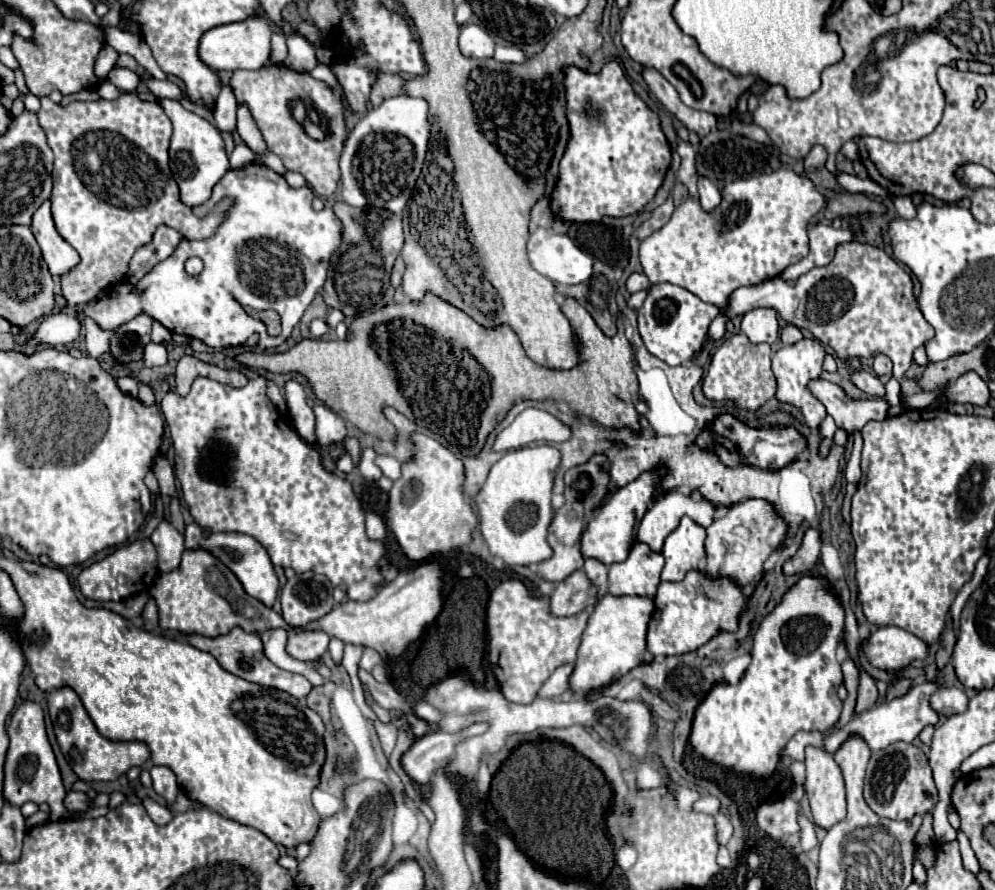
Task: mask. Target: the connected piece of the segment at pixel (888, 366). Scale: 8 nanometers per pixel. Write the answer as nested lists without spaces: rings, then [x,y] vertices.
[[[876,355],[874,357],[874,365],[872,365],[872,369],[874,369],[874,373],[878,375],[878,377],[882,377],[882,375],[892,375],[892,361],[886,357],[886,355]]]

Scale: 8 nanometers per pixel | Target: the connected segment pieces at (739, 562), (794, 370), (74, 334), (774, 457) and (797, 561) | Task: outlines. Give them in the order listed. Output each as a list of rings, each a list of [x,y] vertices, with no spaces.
[[[748,499],[730,507],[722,519],[716,519],[708,527],[708,557],[702,573],[708,579],[732,579],[738,587],[746,587],[754,577],[762,573],[764,561],[778,549],[780,541],[786,535],[786,523],[774,515],[772,505],[762,499]]]
[[[804,337],[804,339],[800,339],[798,343],[784,345],[782,349],[778,349],[778,351],[772,355],[772,371],[774,371],[776,379],[778,379],[778,393],[776,393],[776,399],[778,399],[780,403],[794,405],[794,407],[802,413],[802,417],[804,417],[804,421],[806,421],[806,425],[808,425],[810,429],[818,429],[820,423],[822,423],[822,419],[824,419],[824,415],[818,413],[818,399],[808,391],[808,383],[810,383],[812,379],[818,379],[820,373],[822,373],[824,355],[826,355],[826,351],[824,351],[822,343],[816,341],[816,339],[812,339],[812,337]]]
[[[64,311],[48,315],[40,321],[38,329],[26,337],[26,345],[66,345],[80,337],[82,321],[78,315]]]
[[[720,415],[714,421],[714,427],[712,429],[716,433],[728,437],[732,443],[736,443],[738,451],[736,453],[728,453],[728,449],[724,449],[722,445],[712,445],[710,431],[704,431],[702,435],[698,435],[696,443],[700,447],[704,447],[704,449],[714,451],[722,459],[722,463],[728,465],[728,467],[740,465],[740,463],[748,463],[748,465],[762,467],[762,469],[782,469],[782,467],[790,465],[796,459],[796,455],[806,449],[806,439],[798,431],[794,431],[794,429],[786,429],[786,427],[778,427],[778,429],[752,429],[752,427],[748,427],[746,423],[738,421],[732,415]]]
[[[806,529],[802,543],[792,559],[782,565],[784,575],[808,575],[816,569],[822,555],[822,533],[818,529]]]

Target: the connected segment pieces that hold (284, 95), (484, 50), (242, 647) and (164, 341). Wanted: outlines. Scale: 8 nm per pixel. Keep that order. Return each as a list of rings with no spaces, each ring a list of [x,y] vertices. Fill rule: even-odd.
[[[272,63],[256,71],[236,71],[228,81],[228,85],[234,91],[238,105],[246,105],[250,109],[250,115],[256,121],[268,151],[276,153],[288,171],[302,173],[304,179],[308,181],[308,187],[316,195],[332,195],[340,181],[338,159],[342,155],[342,147],[346,141],[346,117],[344,117],[346,107],[342,99],[326,83],[320,83],[318,79],[310,77],[310,73],[298,73],[288,69],[286,65],[272,65]],[[290,103],[292,107],[306,109],[306,115],[310,115],[312,123],[318,125],[322,135],[324,135],[324,119],[320,119],[320,113],[324,113],[324,117],[330,121],[330,127],[332,127],[332,119],[336,117],[336,133],[330,131],[330,135],[324,141],[310,139],[306,135],[304,125],[294,121],[296,117],[290,113]]]
[[[464,25],[460,29],[460,51],[464,57],[486,59],[495,50],[493,35],[482,25]]]
[[[150,599],[142,611],[142,619],[144,619],[144,625],[142,629],[144,631],[150,631],[150,633],[158,633],[158,635],[164,635],[168,639],[176,639],[176,641],[186,641],[190,643],[192,647],[200,649],[200,651],[206,651],[210,655],[216,657],[216,661],[232,675],[240,677],[240,679],[246,679],[250,683],[256,683],[256,685],[262,685],[262,687],[274,687],[274,689],[280,689],[280,691],[286,691],[290,693],[292,697],[296,699],[304,699],[308,697],[308,693],[312,691],[312,685],[310,681],[304,677],[304,675],[298,675],[298,673],[288,673],[280,667],[276,667],[266,655],[264,655],[264,647],[262,647],[262,639],[258,633],[246,633],[244,629],[236,627],[232,629],[228,635],[220,635],[220,637],[204,637],[204,635],[184,635],[184,633],[178,633],[178,631],[162,631],[158,627],[158,607],[154,603],[154,599]]]
[[[158,321],[152,323],[152,341],[160,343],[160,345],[168,345],[172,341],[172,333]]]

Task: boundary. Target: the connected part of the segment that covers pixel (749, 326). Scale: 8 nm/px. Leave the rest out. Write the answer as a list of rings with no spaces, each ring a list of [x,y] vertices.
[[[758,307],[742,317],[740,331],[752,343],[774,343],[778,339],[778,315],[774,309]]]

